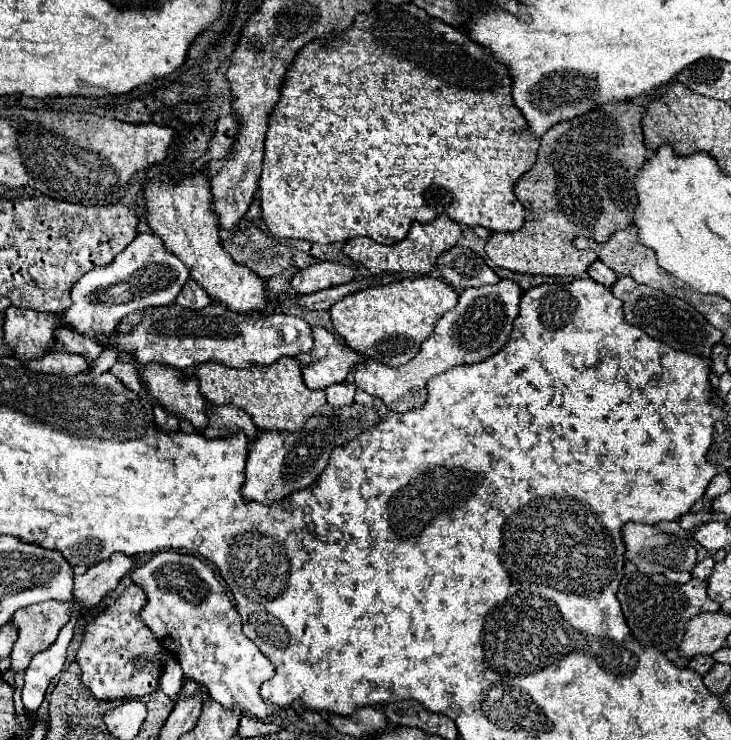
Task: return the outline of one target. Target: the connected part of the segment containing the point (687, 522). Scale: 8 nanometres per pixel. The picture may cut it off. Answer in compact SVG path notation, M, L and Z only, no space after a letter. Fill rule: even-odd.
M688 512L688 514L684 514L682 518L678 518L680 526L682 526L686 532L690 532L694 526L700 526L700 524L704 524L704 522L708 522L708 520L710 520L710 514L708 514L708 512L698 512L698 514Z

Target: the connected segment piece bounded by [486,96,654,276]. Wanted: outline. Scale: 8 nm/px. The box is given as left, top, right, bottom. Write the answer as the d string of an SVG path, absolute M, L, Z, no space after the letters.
M654 96L638 98L634 102L612 102L594 110L588 116L580 116L568 122L552 126L542 138L536 156L536 164L520 176L514 184L514 194L526 210L524 226L516 232L492 232L486 240L486 256L500 268L520 272L520 274L544 274L544 276L564 276L582 274L588 270L590 262L598 256L590 250L576 250L572 240L576 236L594 238L596 242L606 242L616 230L624 230L632 224L632 210L636 206L636 194L632 190L632 180L636 170L646 160L646 146L642 138L640 120L646 112L646 102Z

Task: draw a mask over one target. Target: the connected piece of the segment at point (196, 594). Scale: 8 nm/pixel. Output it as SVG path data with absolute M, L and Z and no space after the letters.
M164 550L136 568L132 580L148 594L148 602L140 612L142 620L160 642L176 644L168 648L180 662L184 676L204 684L210 698L224 708L238 706L242 712L264 720L268 710L260 698L260 686L276 674L276 666L242 634L240 616L212 568L196 556Z

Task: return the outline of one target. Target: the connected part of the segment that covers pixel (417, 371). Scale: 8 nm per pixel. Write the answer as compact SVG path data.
M500 280L498 284L482 288L466 288L458 298L456 308L452 308L440 318L434 328L434 334L426 338L424 346L420 348L420 354L416 354L412 362L390 368L376 360L364 358L364 364L356 366L354 372L356 386L366 394L380 398L394 412L404 412L420 406L428 378L442 374L458 364L482 362L504 348L510 338L512 324L518 318L520 296L522 290L514 280Z

